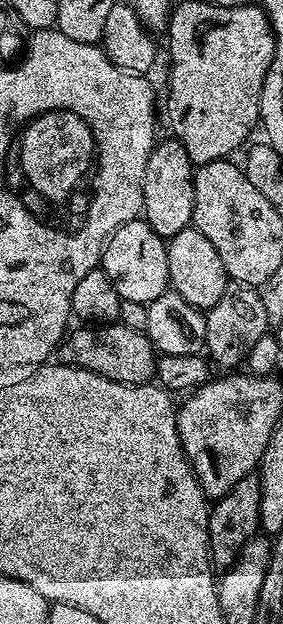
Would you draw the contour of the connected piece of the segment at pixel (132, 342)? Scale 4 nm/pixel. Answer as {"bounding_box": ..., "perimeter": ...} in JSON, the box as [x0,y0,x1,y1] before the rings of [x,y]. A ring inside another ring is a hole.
{"bounding_box":[62,322,158,384],"perimeter":[[[119,322],[105,323],[97,328],[78,327],[82,328],[73,327],[62,344],[63,359],[67,363],[123,384],[146,384],[155,377],[158,353],[145,333],[130,330],[125,324]]]}

